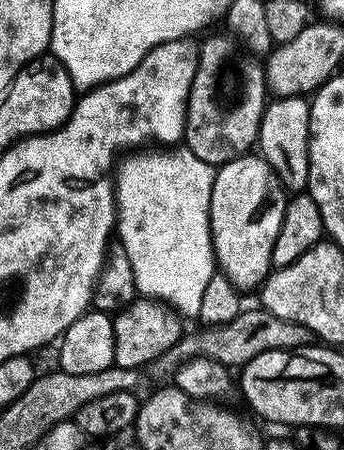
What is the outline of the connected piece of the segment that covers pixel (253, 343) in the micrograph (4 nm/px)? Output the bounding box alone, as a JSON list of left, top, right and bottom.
[170,307,313,367]

